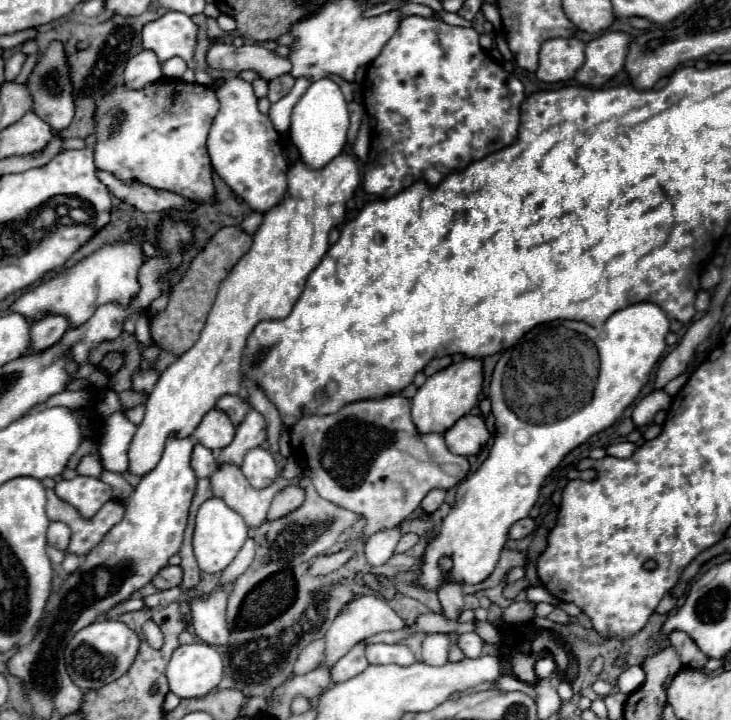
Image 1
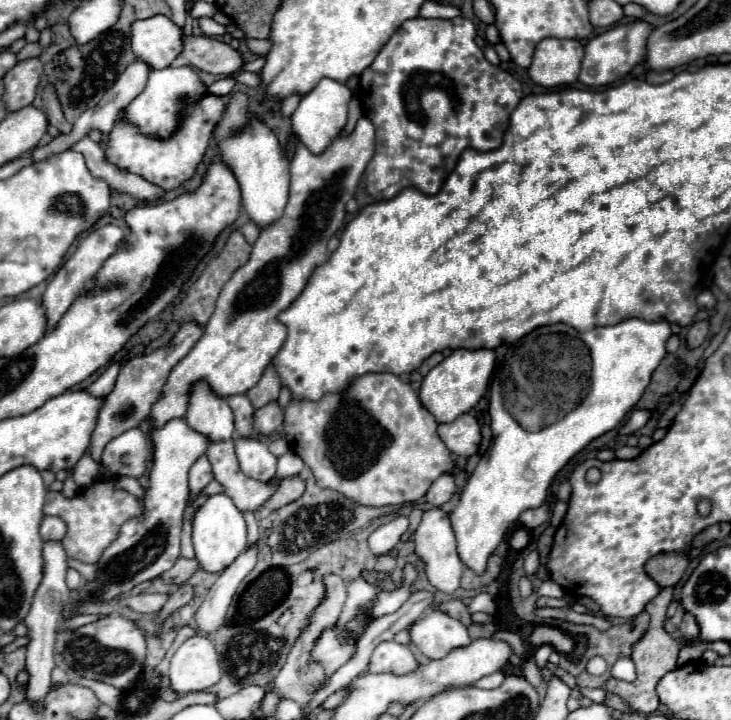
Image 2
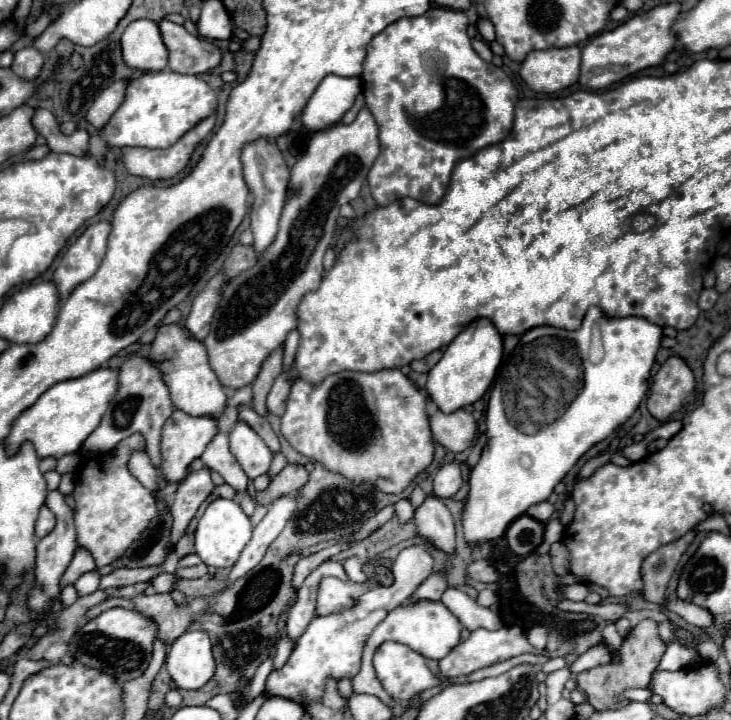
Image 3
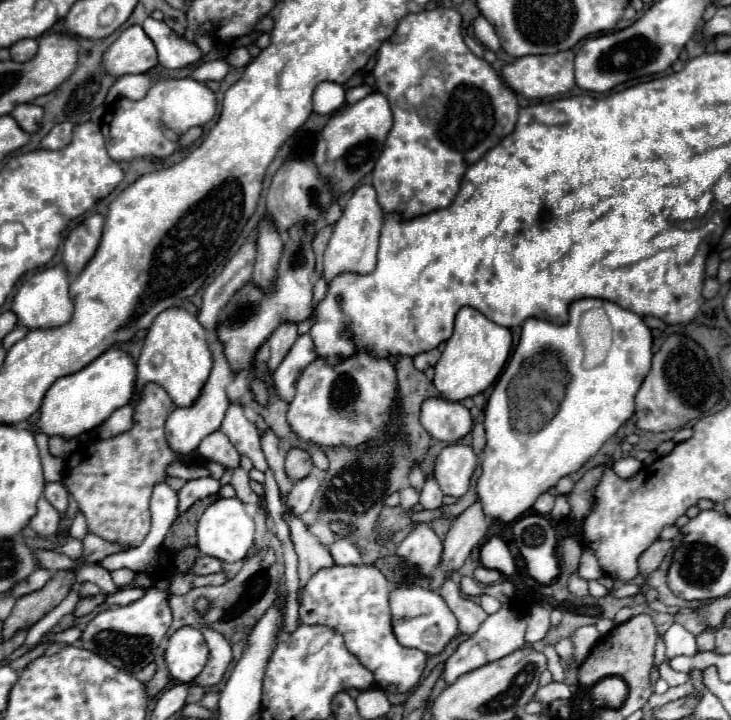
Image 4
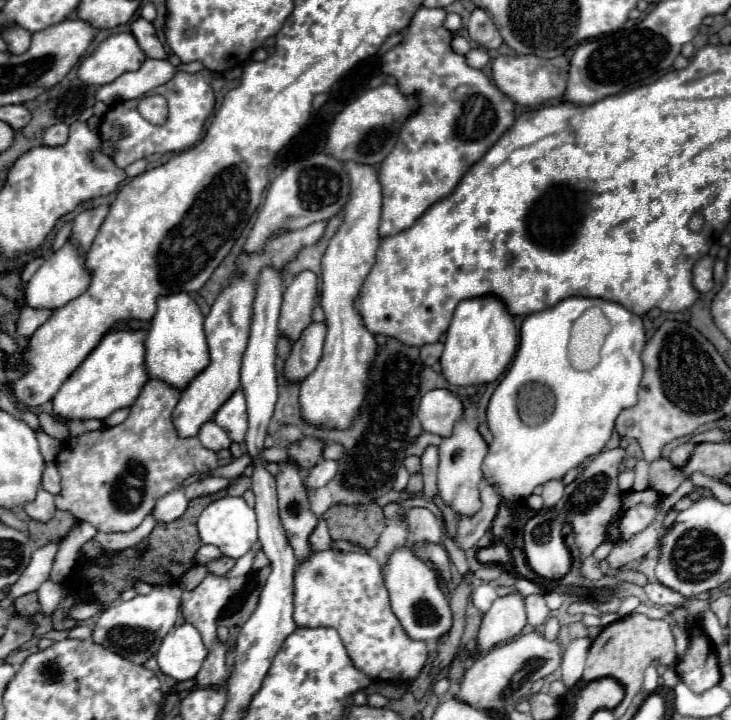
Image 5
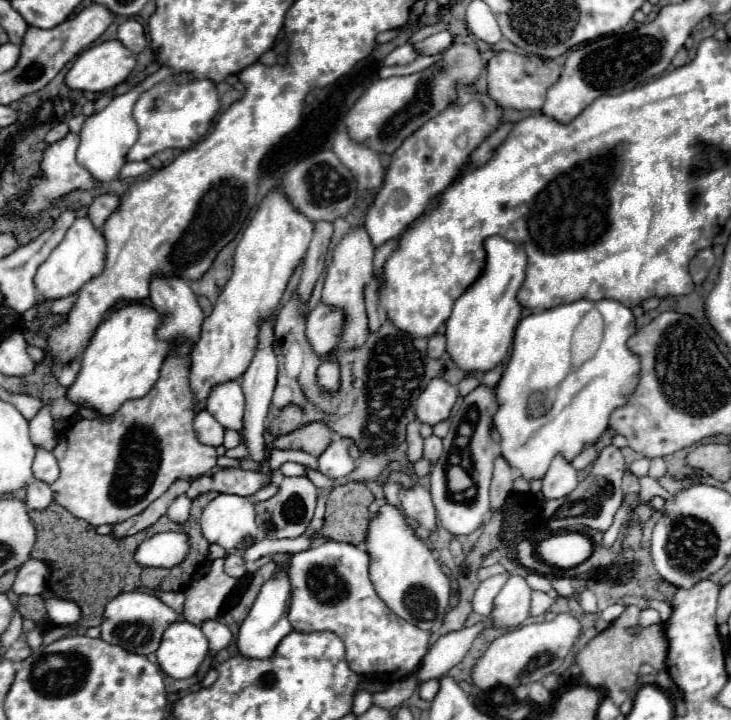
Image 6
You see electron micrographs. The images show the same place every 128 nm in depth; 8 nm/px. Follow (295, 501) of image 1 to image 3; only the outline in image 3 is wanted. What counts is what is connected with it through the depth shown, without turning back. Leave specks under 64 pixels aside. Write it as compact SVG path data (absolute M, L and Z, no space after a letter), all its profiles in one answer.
M286 464L284 470L270 482L262 492L256 492L258 504L270 504L272 500L286 496L288 492L298 492L308 482L308 470L302 464Z

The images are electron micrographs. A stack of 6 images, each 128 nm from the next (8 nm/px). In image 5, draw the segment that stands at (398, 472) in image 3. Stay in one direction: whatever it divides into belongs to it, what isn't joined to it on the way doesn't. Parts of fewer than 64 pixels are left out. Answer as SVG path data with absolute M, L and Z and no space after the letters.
M352 160L344 162L344 168L350 176L352 192L344 208L344 222L330 240L322 258L320 306L328 326L324 356L316 370L306 376L300 386L302 416L310 424L334 428L348 428L348 424L356 418L356 412L360 412L360 404L364 402L364 380L368 378L368 364L372 362L372 356L376 356L376 340L356 310L356 298L376 262L376 250L380 246L380 236L376 230L382 212L382 186L376 168Z

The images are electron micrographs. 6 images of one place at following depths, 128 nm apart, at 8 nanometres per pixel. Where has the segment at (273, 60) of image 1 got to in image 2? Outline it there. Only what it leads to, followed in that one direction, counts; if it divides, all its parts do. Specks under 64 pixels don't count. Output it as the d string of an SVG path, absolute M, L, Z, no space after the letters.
M182 36L182 54L170 65L173 68L194 66L208 74L232 74L244 66L242 56L228 46L210 36Z

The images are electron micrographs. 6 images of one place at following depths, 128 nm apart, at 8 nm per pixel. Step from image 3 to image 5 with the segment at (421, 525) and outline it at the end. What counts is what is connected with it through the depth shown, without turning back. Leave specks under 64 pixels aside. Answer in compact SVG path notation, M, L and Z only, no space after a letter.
M428 446L422 458L422 474L424 474L424 494L436 496L436 468L438 468L438 448Z

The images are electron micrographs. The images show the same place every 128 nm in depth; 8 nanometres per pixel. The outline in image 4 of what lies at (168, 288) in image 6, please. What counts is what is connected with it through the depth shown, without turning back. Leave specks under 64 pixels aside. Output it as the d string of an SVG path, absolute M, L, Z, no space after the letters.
M166 308L156 316L144 340L144 348L138 358L138 386L156 382L170 394L176 406L192 404L192 400L200 396L200 388L212 370L212 352L208 342L210 332L198 322L196 314L190 314L184 308Z

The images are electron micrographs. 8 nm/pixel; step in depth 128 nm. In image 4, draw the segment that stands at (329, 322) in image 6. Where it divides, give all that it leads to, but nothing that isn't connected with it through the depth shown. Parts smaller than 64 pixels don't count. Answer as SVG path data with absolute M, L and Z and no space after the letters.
M310 334L298 336L292 350L286 354L286 358L280 362L280 366L274 372L274 386L282 400L290 402L296 392L296 380L302 374L302 370L316 360L316 348L310 338Z

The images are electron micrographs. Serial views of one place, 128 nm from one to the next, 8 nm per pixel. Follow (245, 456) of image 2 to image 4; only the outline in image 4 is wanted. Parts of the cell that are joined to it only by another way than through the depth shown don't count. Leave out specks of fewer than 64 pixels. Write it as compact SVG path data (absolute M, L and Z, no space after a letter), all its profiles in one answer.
M232 402L230 408L226 410L224 422L220 426L220 430L230 438L230 442L234 444L234 448L240 454L250 456L254 468L258 470L268 470L268 464L264 460L262 448L260 448L260 436L256 426L244 416L244 406L240 406L238 402Z

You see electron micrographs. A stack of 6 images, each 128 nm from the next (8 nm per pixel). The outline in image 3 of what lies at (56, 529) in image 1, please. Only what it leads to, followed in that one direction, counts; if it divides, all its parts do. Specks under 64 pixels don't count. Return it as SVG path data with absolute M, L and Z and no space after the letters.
M42 506L42 508L40 508L40 516L38 516L38 520L36 520L36 536L38 536L38 538L44 538L46 534L52 532L54 524L56 524L56 516L50 512L48 506Z

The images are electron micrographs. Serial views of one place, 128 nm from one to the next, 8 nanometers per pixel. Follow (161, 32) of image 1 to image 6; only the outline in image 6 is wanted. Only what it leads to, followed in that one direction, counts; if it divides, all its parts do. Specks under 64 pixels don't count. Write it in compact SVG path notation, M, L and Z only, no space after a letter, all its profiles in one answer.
M108 40L84 50L66 72L64 82L70 90L106 92L124 82L136 58L118 40Z

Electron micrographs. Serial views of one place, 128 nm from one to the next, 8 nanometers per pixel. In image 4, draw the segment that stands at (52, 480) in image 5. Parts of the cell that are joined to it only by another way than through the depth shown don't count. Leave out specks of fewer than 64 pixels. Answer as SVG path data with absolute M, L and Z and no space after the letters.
M48 482L44 488L44 498L60 512L64 514L66 506L68 506L68 492L64 488L62 482Z

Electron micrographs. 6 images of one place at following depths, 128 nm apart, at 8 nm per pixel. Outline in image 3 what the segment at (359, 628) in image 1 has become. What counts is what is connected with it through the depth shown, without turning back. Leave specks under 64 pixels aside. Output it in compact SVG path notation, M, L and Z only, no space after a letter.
M358 556L346 558L342 562L342 566L344 566L344 570L346 570L346 574L348 574L350 580L366 580L366 574L362 572L362 562L360 562Z

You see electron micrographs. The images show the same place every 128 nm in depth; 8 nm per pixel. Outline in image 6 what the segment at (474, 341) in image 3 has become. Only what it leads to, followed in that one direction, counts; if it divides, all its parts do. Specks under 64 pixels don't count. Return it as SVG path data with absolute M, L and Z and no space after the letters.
M500 236L484 240L486 262L476 282L454 302L452 314L446 322L448 354L466 374L488 372L500 364L514 340L514 330L522 318L518 290L526 278L526 252L522 244L514 244Z

